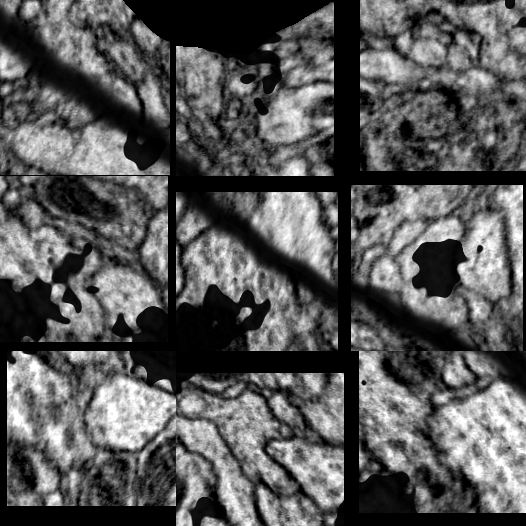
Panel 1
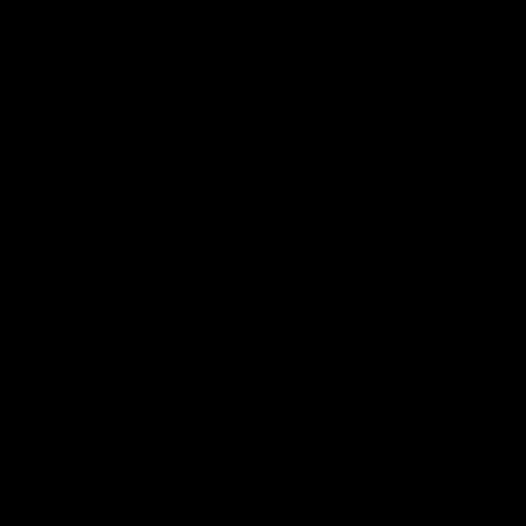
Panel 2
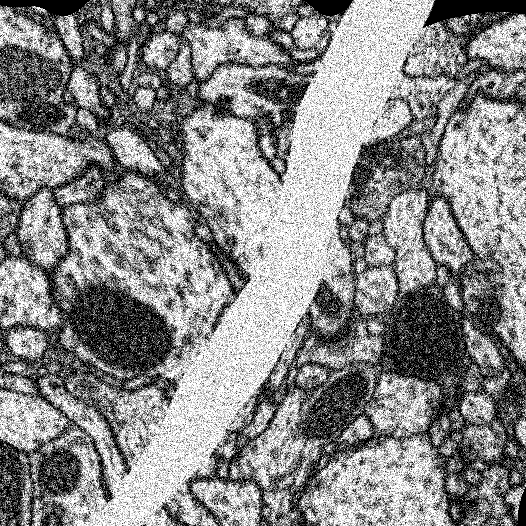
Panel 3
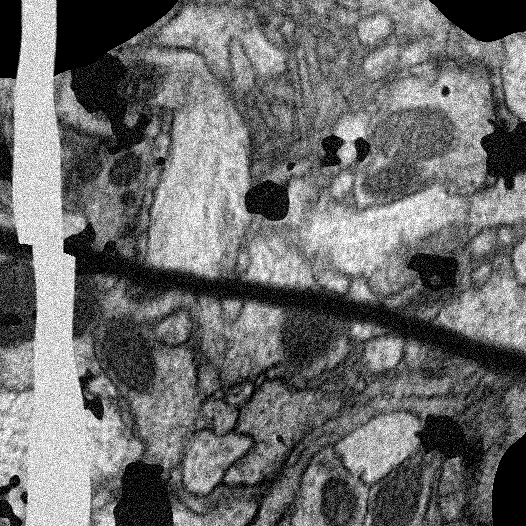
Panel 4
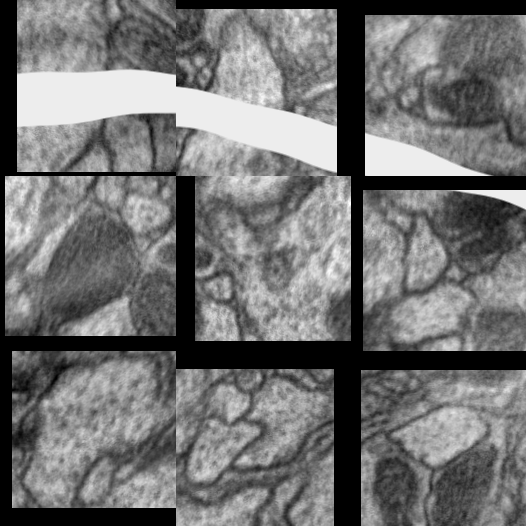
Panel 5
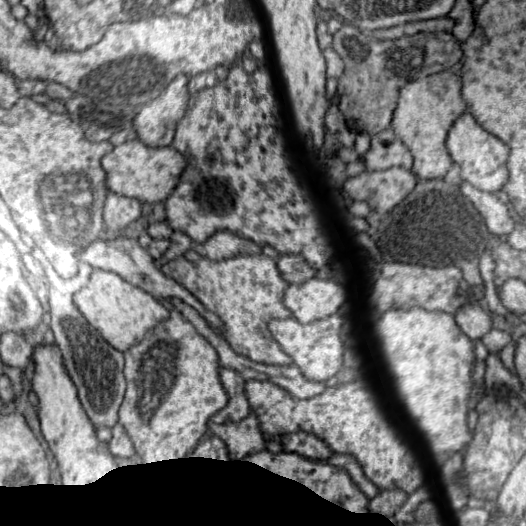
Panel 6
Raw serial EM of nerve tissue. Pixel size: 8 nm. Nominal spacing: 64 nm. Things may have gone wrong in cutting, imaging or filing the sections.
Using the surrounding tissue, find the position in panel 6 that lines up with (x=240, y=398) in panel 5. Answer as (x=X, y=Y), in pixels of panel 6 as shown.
(x=300, y=296)

